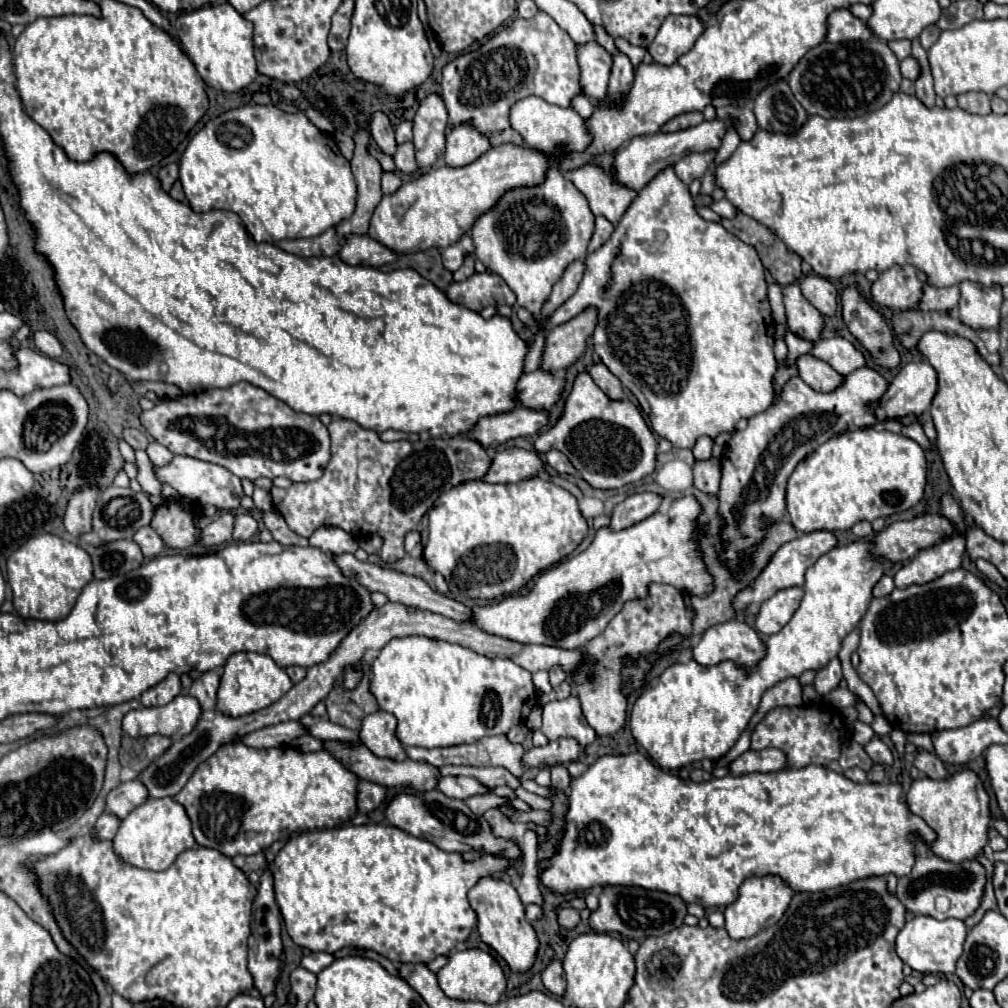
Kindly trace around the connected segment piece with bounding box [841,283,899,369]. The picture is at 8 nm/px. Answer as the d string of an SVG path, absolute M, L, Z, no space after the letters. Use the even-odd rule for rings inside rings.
M855 283L847 285L843 289L843 295L841 295L841 307L843 307L843 321L847 325L847 329L851 331L851 335L863 345L863 349L869 353L871 361L877 365L877 367L883 367L883 369L895 369L899 365L899 351L897 351L897 345L895 345L895 335L893 335L893 327L891 323L873 307L871 301L867 301Z

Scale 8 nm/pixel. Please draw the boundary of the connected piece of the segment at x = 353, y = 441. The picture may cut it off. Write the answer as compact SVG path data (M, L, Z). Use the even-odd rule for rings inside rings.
M333 419L327 429L331 433L331 461L323 477L311 483L293 483L287 489L273 487L271 489L273 509L281 513L289 529L301 537L311 537L311 533L323 525L339 527L351 533L353 537L361 537L365 533L377 533L383 539L383 547L379 551L383 563L395 563L405 557L403 547L405 535L417 529L421 517L431 509L431 505L437 501L439 495L443 495L445 491L453 489L459 483L483 479L493 463L493 457L487 453L487 447L483 447L479 441L467 435L455 435L443 439L437 437L427 441L419 439L415 443L409 441L385 443L373 429L363 429L351 419Z

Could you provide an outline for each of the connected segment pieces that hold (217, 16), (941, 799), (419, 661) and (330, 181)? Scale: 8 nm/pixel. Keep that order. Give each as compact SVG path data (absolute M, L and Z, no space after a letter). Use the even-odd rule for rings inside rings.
M229 3L207 5L175 19L175 29L185 53L191 57L203 81L219 91L239 91L257 77L257 61L253 49L253 27Z
M969 769L959 771L943 781L927 777L913 781L907 793L907 807L909 813L925 819L925 823L937 833L937 839L925 845L931 849L931 853L949 863L971 861L987 845L987 829L991 825L989 795L983 789L981 779Z
M409 635L391 639L375 657L371 665L371 693L379 703L379 709L393 713L397 717L397 739L403 745L413 747L449 747L455 743L473 743L487 735L503 735L513 725L519 725L529 715L535 705L535 687L531 683L531 673L515 665L511 659L489 659L467 647L453 645L439 639L429 639L423 635ZM487 691L495 693L493 707L485 709Z
M245 105L207 121L181 155L179 181L195 213L211 209L233 211L257 243L315 237L347 219L355 211L357 197L355 177L337 143L321 133L303 113L285 113L273 105Z

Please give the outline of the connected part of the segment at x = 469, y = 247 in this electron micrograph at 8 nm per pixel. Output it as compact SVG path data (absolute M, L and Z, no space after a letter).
M463 235L457 243L449 245L445 251L443 251L443 265L449 269L449 271L457 271L461 265L463 265L463 259L467 255L471 255L475 251L473 247L473 241L469 235Z

